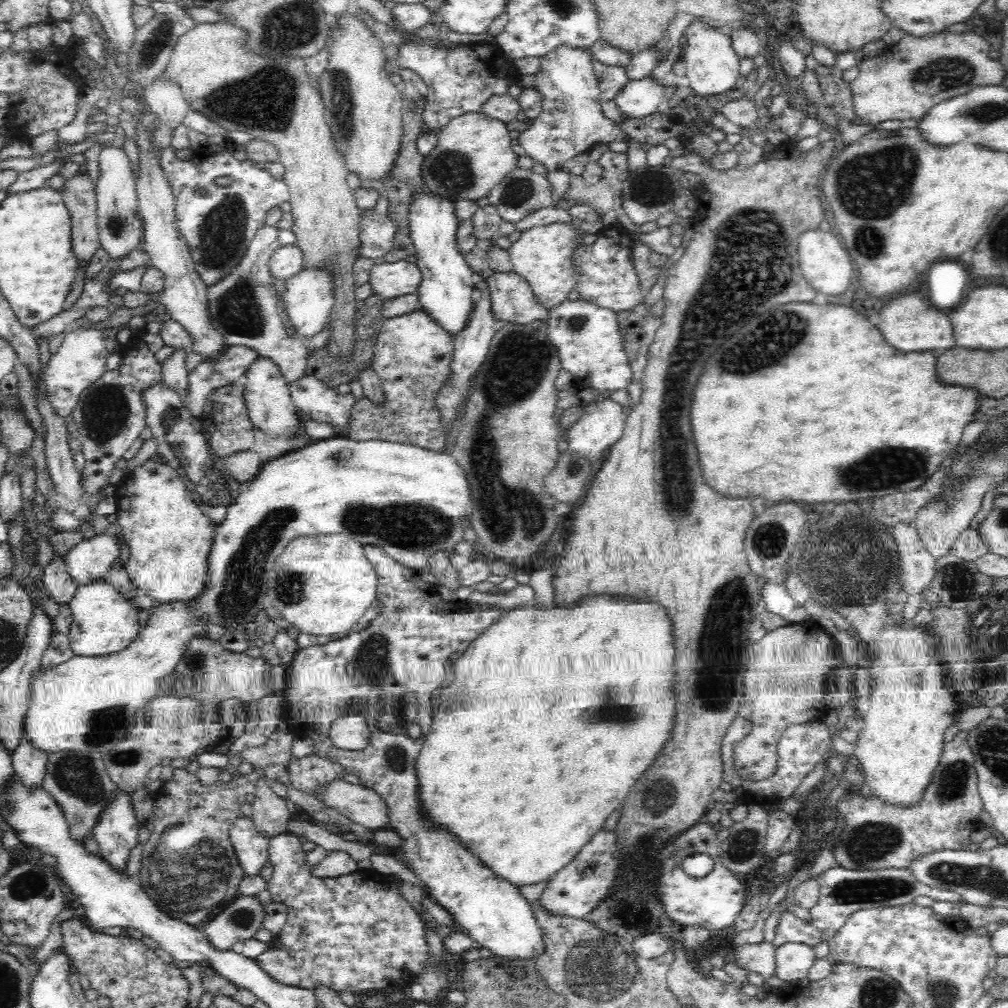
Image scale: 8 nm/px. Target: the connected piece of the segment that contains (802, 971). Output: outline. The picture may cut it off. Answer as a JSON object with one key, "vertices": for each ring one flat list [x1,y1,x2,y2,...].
{"vertices":[[787,943,775,951,776,975,787,986,795,986,798,980,806,978,812,964,816,962,814,947,798,943]]}

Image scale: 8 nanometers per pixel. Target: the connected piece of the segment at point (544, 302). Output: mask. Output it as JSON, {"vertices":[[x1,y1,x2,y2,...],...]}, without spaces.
{"vertices":[[577,220,571,223,552,223,534,226,521,232,520,238,510,245,509,261,512,271,519,274,527,283,537,304,546,310,557,307,566,300,575,283,575,272,569,258,574,247,578,246,576,238,582,231,576,227]]}

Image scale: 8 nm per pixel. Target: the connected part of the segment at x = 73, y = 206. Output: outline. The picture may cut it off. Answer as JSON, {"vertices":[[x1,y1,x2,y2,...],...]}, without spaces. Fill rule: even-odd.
{"vertices":[[88,173,65,180,61,194,71,218,70,246,77,268,86,268,101,247,97,223,95,182]]}

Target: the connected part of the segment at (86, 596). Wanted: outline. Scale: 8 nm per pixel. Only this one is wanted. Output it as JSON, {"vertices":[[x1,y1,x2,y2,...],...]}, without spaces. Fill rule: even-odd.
{"vertices":[[104,580,80,586,68,605,73,621,67,634,70,648,76,656,100,657,118,653,128,648,142,629,138,623,136,608]]}

